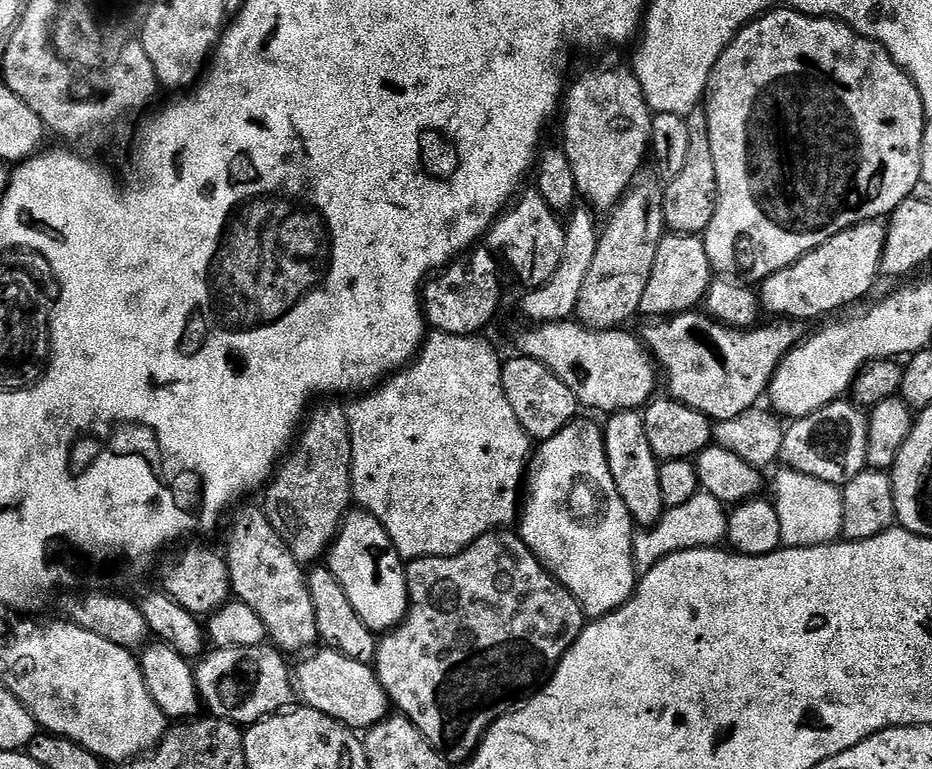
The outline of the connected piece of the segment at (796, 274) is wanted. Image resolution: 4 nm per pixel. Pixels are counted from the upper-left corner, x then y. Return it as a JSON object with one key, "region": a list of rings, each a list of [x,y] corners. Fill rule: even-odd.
{"region":[[[867,220],[865,224],[855,224],[853,228],[847,228],[834,238],[830,238],[822,246],[807,252],[798,262],[778,270],[772,276],[767,276],[765,280],[759,281],[758,295],[761,309],[768,312],[772,318],[787,318],[788,320],[799,320],[809,322],[816,320],[819,316],[824,316],[827,312],[836,312],[839,308],[844,308],[847,304],[852,304],[855,300],[860,300],[872,288],[876,276],[881,275],[880,259],[884,249],[884,233],[886,231],[883,223]]]}

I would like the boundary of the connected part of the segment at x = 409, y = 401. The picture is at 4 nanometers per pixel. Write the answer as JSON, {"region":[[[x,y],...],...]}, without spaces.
{"region":[[[433,331],[431,335],[425,339],[418,355],[413,359],[412,363],[401,368],[399,372],[387,377],[375,390],[369,391],[363,398],[356,398],[353,404],[347,405],[348,410],[348,425],[350,426],[350,438],[352,439],[352,498],[353,501],[363,511],[368,512],[374,518],[378,518],[378,522],[382,522],[382,526],[386,530],[386,534],[390,538],[390,542],[394,542],[394,546],[398,550],[400,559],[407,562],[409,560],[417,560],[418,558],[426,558],[427,556],[439,558],[441,556],[457,556],[462,550],[476,541],[479,536],[487,532],[507,529],[509,526],[515,525],[518,520],[518,505],[522,500],[522,485],[526,480],[526,469],[530,463],[530,453],[533,451],[533,441],[528,439],[528,436],[522,430],[522,426],[518,422],[518,418],[514,418],[514,409],[510,407],[510,401],[506,399],[506,394],[500,385],[502,378],[502,356],[499,356],[486,341],[480,340],[479,335],[474,336],[455,336],[454,334],[446,334],[445,332]]]}

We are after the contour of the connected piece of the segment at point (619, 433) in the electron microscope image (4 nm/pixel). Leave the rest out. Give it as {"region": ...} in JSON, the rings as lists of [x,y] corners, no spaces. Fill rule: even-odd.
{"region":[[[639,411],[613,412],[607,417],[608,425],[603,425],[604,445],[606,446],[606,462],[610,464],[610,475],[614,480],[614,486],[618,488],[618,494],[622,502],[626,502],[626,510],[632,516],[633,525],[641,529],[651,528],[664,516],[666,511],[660,491],[658,490],[658,470],[661,461],[650,450],[650,442],[646,439],[646,428],[643,415]]]}

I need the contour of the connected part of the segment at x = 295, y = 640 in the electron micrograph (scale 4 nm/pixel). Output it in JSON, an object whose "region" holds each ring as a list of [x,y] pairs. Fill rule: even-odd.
{"region":[[[263,507],[243,508],[235,513],[236,521],[228,532],[226,559],[232,595],[250,606],[258,618],[262,618],[262,626],[266,626],[268,631],[268,640],[281,652],[307,653],[320,644],[318,621],[314,619],[314,598],[310,598],[308,572],[296,561],[294,554],[286,550],[274,526],[270,526]]]}

